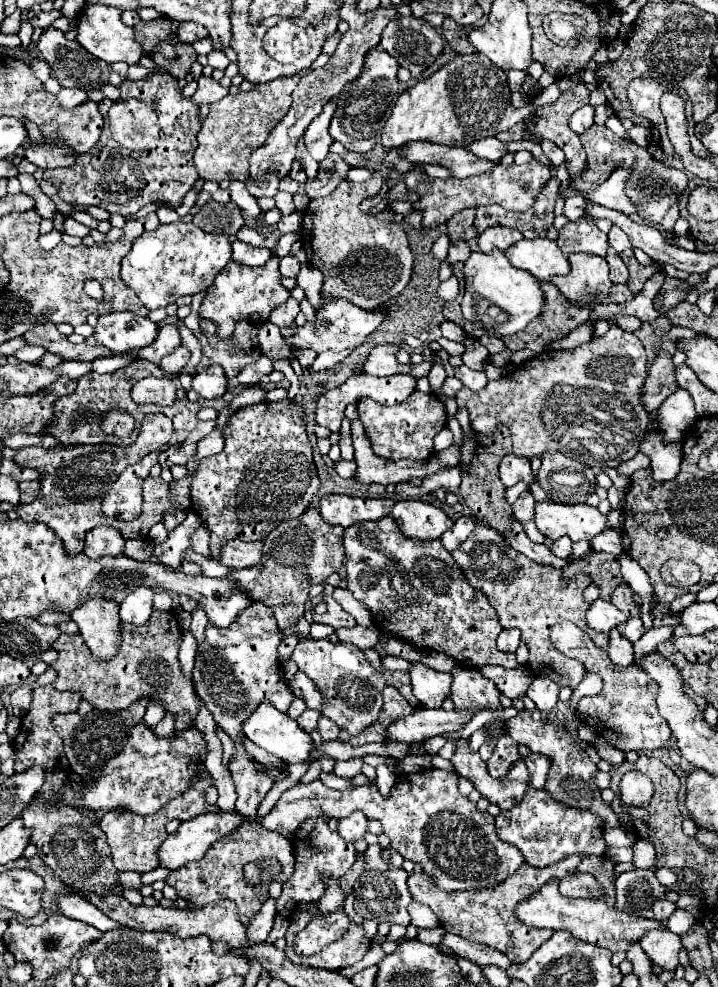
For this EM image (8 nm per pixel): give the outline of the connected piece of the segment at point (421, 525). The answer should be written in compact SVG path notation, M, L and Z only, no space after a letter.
M416 499L398 501L392 509L392 517L396 519L400 531L412 539L438 539L454 525L442 509Z

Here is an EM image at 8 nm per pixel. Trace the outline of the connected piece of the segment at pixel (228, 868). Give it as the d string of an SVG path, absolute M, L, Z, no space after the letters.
M244 821L238 831L220 839L220 843L214 843L200 861L192 861L192 863L176 869L176 871L170 871L168 877L166 877L166 885L174 887L176 893L180 897L184 897L194 907L202 907L202 905L214 903L218 899L232 899L236 903L236 907L240 907L240 921L244 925L248 925L252 915L268 899L268 883L250 887L242 879L242 867L250 861L270 859L270 857L278 859L280 865L282 865L284 875L280 875L280 879L290 879L290 875L294 873L292 871L292 865L294 865L292 841L284 839L284 835L276 835L276 833L264 829L258 821L256 823Z

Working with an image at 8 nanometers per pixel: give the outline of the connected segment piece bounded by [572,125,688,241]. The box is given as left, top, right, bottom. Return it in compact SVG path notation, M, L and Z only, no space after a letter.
M592 125L588 131L584 131L580 135L580 141L582 141L586 153L588 153L588 171L584 175L576 177L572 181L572 185L578 187L578 189L596 189L598 185L602 185L610 177L610 173L614 169L618 169L618 167L632 167L634 175L630 177L630 181L626 185L626 195L630 197L630 201L634 205L638 205L638 213L644 219L660 223L664 227L664 231L668 231L668 239L666 241L670 241L674 237L672 235L672 227L674 227L674 223L680 217L676 201L678 201L678 195L686 189L686 183L688 183L686 173L656 163L652 159L652 155L644 147L638 147L632 139L618 137L606 125Z

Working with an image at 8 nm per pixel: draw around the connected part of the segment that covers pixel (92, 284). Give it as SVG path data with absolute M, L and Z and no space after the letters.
M86 281L84 283L84 291L86 291L88 297L92 297L92 299L96 299L100 303L104 301L104 291L102 291L102 285L98 281Z

